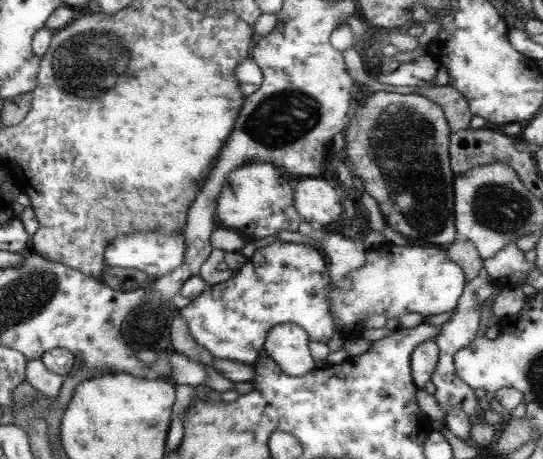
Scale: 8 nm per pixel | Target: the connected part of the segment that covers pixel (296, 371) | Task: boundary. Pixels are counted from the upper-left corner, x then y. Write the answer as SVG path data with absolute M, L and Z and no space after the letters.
M281 323L269 328L264 346L267 356L289 376L303 376L315 369L307 333L295 324Z

